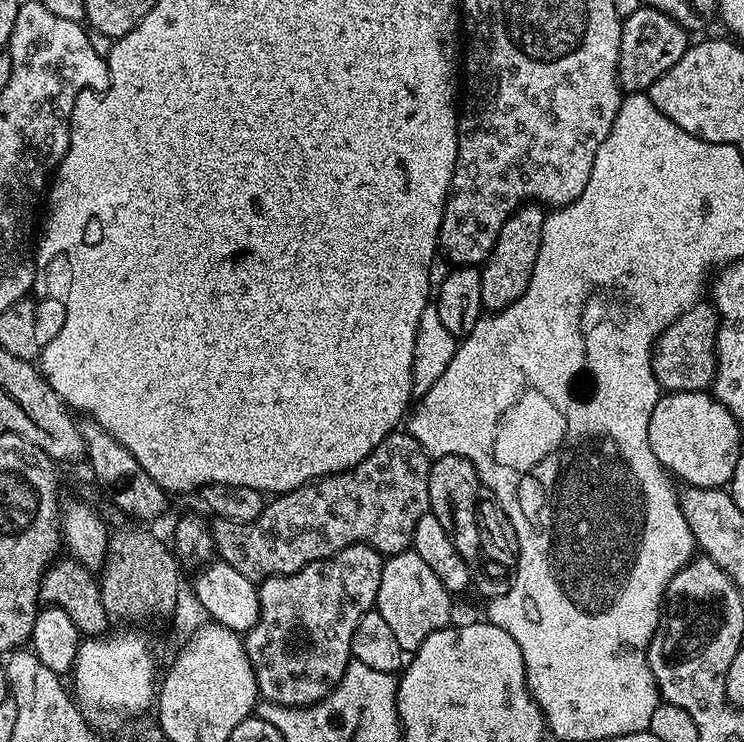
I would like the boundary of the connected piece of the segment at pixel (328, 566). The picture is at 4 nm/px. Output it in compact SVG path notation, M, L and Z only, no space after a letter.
M351 544L302 570L285 576L268 576L259 581L260 620L243 637L244 649L256 672L260 696L270 704L298 708L316 704L335 688L352 659L352 639L358 622L373 611L378 582L382 578L385 557L368 544Z

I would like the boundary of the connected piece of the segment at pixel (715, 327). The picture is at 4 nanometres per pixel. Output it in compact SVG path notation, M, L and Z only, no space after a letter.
M701 302L695 304L686 314L679 316L661 336L656 339L652 350L652 369L661 389L670 392L702 392L711 389L712 379L716 377L716 335L720 329L720 315L715 304Z

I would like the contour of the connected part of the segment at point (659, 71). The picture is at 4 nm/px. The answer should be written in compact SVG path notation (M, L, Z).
M647 6L623 17L620 29L622 38L616 77L620 80L621 89L628 94L640 94L651 89L653 82L662 78L662 74L666 74L666 70L670 70L670 66L674 66L690 46L690 34L679 22L662 14L662 10Z

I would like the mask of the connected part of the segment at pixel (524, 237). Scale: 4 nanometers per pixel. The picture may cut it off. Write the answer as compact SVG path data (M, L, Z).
M535 202L525 203L516 209L502 226L492 253L480 268L482 278L482 302L488 310L499 310L510 306L530 286L534 262L538 262L538 250L542 242L542 226L545 209Z

